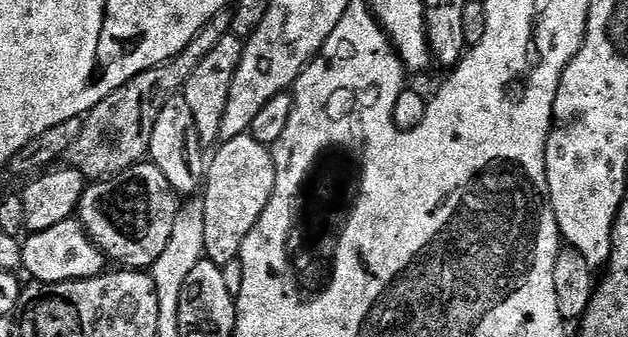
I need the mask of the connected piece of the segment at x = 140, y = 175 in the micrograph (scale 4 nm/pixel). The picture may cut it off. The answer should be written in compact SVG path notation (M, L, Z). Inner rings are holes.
M145 160L135 162L111 178L85 185L78 221L109 263L125 270L147 271L158 256L166 252L181 205L181 199L170 180L166 180L162 168Z

